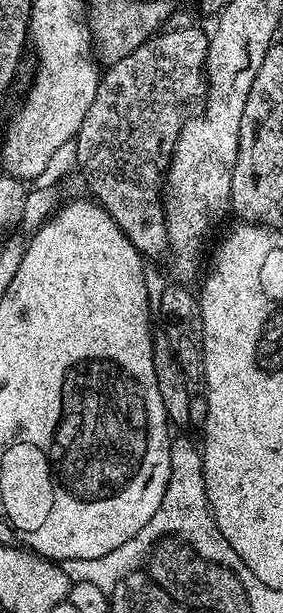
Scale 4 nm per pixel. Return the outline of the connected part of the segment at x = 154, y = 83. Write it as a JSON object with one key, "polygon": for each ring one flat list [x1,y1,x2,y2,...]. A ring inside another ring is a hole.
{"polygon":[[173,29,170,33,161,31,157,36,150,37,147,43,131,51,127,59,119,59,119,63,108,66,75,138,77,169,85,176,90,191,94,193,90,194,99,199,100,204,117,220,117,226,146,259,166,256,169,248,163,200,167,154,181,131,181,108,196,97,201,99,206,96,205,60,209,50,209,38,210,34,201,29]]}

